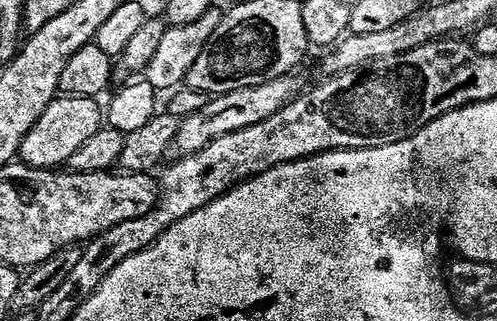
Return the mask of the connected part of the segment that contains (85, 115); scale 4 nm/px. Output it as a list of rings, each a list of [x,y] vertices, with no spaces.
[[[65,93],[63,96],[53,98],[50,104],[46,104],[42,116],[38,116],[38,120],[34,120],[30,132],[26,132],[20,145],[19,161],[39,170],[63,167],[70,160],[70,155],[88,137],[94,136],[94,132],[100,130],[102,106],[96,102],[99,101],[95,97],[82,94]]]

